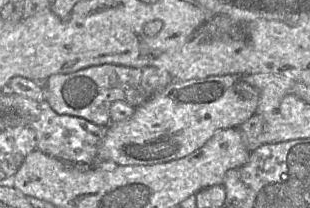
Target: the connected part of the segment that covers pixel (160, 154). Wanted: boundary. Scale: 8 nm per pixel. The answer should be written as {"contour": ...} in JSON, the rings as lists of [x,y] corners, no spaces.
{"contour":[[[218,75],[194,78],[187,81],[173,80],[137,107],[132,117],[111,122],[99,149],[99,163],[95,165],[153,165],[183,158],[201,148],[214,134],[223,129],[237,128],[250,119],[257,110],[259,92],[245,82],[244,75]]]}

